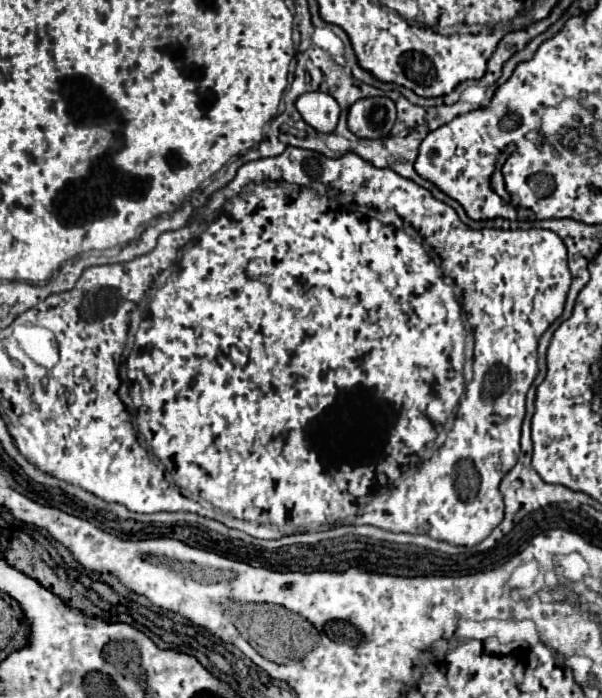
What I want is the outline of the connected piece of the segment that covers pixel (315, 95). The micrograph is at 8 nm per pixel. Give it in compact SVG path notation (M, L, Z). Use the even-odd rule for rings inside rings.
M307 92L297 100L303 120L317 132L333 132L339 120L339 104L327 92Z

